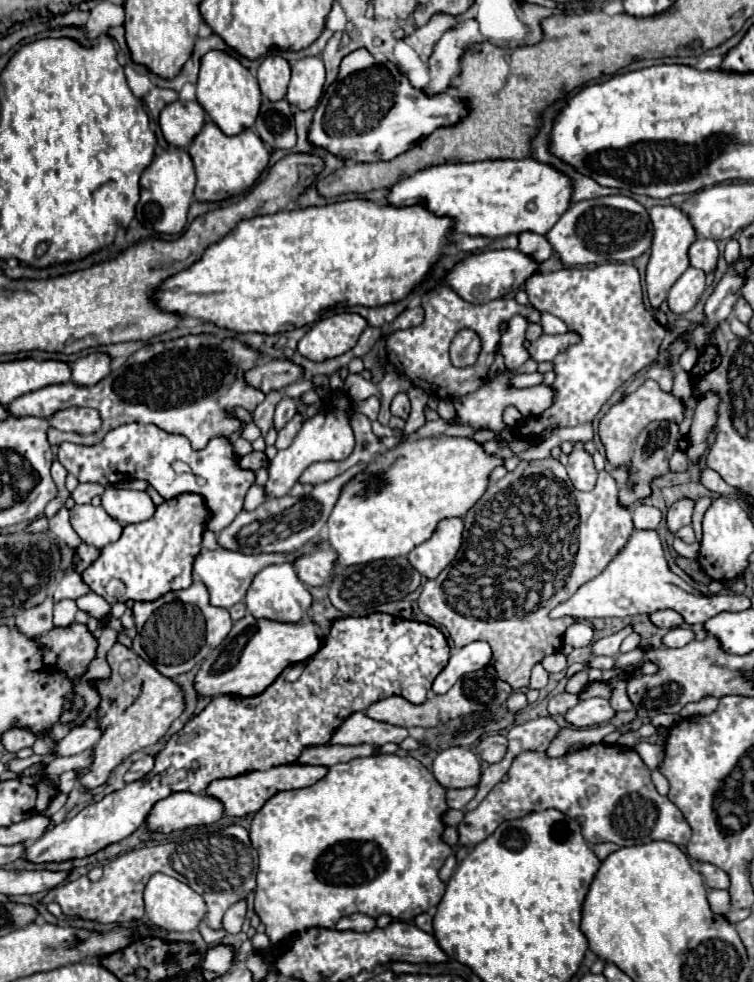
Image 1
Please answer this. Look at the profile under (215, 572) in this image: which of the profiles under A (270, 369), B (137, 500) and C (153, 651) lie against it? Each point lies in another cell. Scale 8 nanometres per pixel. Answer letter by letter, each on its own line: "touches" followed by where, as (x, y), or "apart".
A: apart
B: apart
C: touches (208, 594)

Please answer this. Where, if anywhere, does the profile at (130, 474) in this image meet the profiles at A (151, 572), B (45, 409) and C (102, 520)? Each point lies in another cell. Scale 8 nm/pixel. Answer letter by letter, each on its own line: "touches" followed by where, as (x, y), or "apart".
A: touches (200, 496)
B: touches (146, 423)
C: apart

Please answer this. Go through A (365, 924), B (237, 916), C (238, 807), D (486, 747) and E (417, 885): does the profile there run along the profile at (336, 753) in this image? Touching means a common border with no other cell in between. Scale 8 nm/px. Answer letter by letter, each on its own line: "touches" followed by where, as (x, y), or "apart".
A: apart
B: apart
C: touches (312, 764)
D: apart
E: touches (360, 756)

